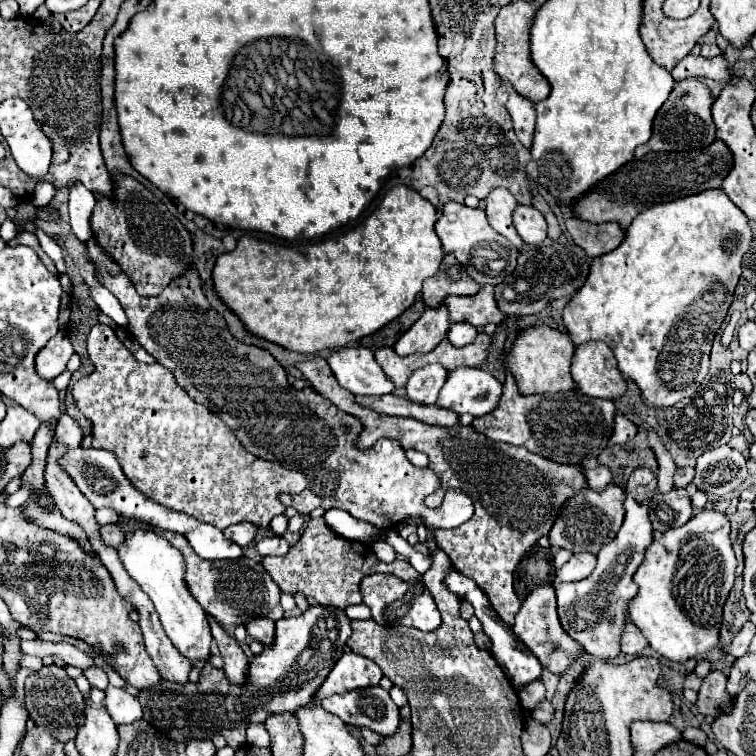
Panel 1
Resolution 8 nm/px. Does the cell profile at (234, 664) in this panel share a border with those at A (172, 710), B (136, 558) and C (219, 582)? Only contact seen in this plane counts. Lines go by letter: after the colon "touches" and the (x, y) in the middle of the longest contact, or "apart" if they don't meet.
A: touches (232, 684)
B: touches (209, 626)
C: touches (216, 621)

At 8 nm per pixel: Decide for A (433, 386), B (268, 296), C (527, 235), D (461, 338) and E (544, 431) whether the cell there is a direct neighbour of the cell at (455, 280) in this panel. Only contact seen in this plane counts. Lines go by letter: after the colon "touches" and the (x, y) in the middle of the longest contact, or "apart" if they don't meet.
A: apart
B: touches (433, 274)
C: apart
D: apart
E: apart

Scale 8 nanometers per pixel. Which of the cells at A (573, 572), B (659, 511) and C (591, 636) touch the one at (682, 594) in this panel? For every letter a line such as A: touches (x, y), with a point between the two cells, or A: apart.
A: apart
B: touches (674, 527)
C: touches (634, 581)

